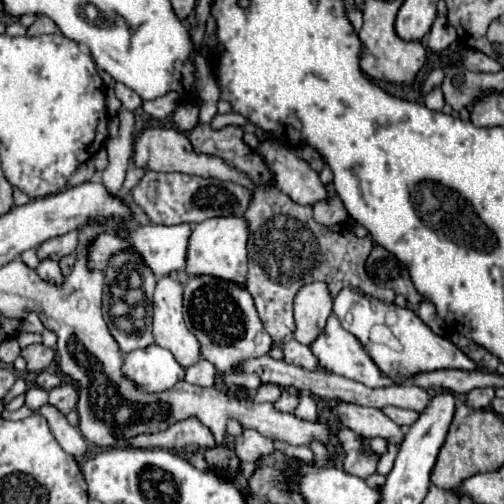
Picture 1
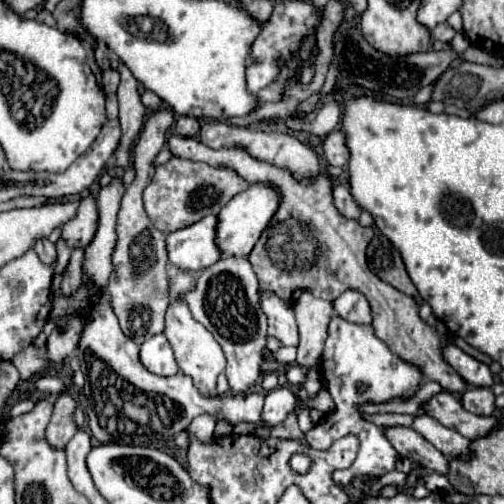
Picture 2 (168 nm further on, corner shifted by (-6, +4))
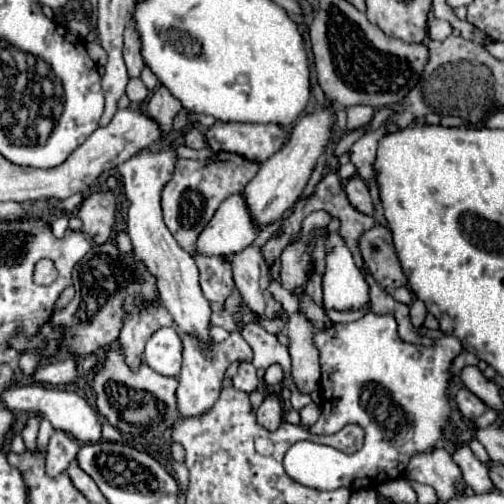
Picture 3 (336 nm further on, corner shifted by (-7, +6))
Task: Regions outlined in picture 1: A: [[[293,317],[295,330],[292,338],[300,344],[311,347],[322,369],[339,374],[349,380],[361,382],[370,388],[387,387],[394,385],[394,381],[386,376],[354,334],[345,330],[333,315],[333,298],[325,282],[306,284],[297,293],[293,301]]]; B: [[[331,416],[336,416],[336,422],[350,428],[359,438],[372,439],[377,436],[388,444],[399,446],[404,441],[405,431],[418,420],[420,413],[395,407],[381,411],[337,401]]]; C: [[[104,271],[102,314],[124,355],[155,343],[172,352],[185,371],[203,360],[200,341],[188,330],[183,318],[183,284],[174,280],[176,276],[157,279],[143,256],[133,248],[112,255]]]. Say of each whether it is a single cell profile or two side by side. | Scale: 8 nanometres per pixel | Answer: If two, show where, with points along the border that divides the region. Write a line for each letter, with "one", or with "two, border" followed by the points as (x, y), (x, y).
A: two, border (332, 315), (327, 318), (322, 331), (310, 344), (311, 346)
B: two, border (382, 411), (393, 421), (405, 430)
C: two, border (157, 279), (152, 295), (152, 337), (155, 342)

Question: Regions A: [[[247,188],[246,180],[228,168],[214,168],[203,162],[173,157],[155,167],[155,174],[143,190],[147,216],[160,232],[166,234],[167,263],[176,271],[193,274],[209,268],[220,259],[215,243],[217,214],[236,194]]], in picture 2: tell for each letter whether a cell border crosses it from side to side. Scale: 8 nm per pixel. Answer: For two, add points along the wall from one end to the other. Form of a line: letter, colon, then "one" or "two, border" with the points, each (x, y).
A: two, border (216, 215), (204, 215), (196, 222), (188, 226), (179, 227), (166, 234)

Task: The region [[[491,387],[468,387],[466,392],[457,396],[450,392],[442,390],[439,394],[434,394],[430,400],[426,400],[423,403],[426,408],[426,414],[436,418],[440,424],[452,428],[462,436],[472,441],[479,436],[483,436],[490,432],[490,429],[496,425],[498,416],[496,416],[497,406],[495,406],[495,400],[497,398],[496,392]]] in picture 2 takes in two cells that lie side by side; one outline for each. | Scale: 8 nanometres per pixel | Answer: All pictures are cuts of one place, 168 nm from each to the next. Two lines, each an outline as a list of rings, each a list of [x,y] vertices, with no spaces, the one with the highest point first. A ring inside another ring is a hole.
[[[468,387],[466,392],[460,395],[461,403],[467,412],[472,412],[474,415],[491,416],[496,414],[497,406],[495,400],[496,392],[491,387]]]
[[[442,390],[423,403],[426,414],[472,441],[490,432],[498,416],[474,415],[462,406],[460,396]]]

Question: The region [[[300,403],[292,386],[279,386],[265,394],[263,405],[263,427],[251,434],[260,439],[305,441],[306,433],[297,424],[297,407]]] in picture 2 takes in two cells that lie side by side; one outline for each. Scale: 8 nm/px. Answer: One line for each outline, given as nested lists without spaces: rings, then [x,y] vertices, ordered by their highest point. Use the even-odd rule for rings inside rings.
[[[279,386],[265,394],[263,405],[263,427],[283,424],[289,414],[296,413],[300,403],[292,386]]]
[[[289,414],[288,418],[279,426],[257,427],[252,435],[260,439],[277,438],[280,440],[298,440],[305,441],[306,433],[300,430],[297,424],[297,414]]]

